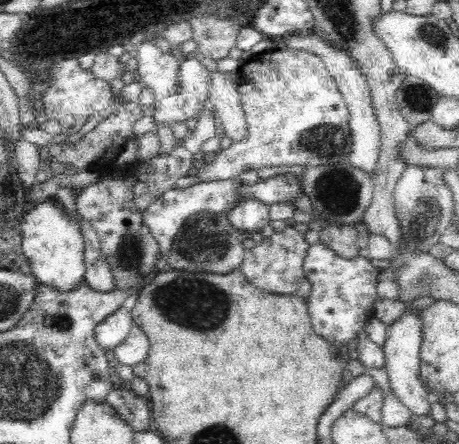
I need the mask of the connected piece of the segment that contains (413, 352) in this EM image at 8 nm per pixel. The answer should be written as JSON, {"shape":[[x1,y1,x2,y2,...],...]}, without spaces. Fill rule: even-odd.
{"shape":[[420,297,415,301,407,303,409,310,399,318,399,321,393,322,388,326,387,339,384,345,385,350,385,370,387,381,393,394,405,405,408,406,412,414,418,415,419,419,423,416,431,417,431,406,427,401,427,391,420,384,419,364,420,364,420,346,423,343,420,330,420,319,416,316,416,306,419,300,425,300,427,297]]}

